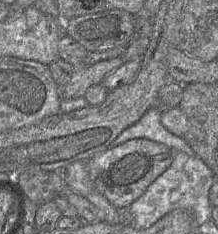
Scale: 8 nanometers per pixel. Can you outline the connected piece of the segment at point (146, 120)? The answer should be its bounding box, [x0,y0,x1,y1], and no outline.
[111,107,196,156]

